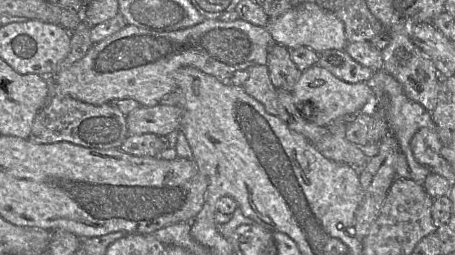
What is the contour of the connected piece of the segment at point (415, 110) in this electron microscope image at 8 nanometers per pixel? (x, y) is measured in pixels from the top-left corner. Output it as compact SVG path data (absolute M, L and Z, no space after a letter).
M385 70L374 73L374 76L370 80L370 86L373 90L373 98L369 107L370 112L378 110L379 112L384 113L389 125L389 131L397 137L398 144L406 155L407 162L410 164L410 178L423 186L430 170L415 159L411 149L411 140L416 132L421 128L428 127L437 130L438 127L433 121L432 112L425 109L421 104L408 99L401 84Z

